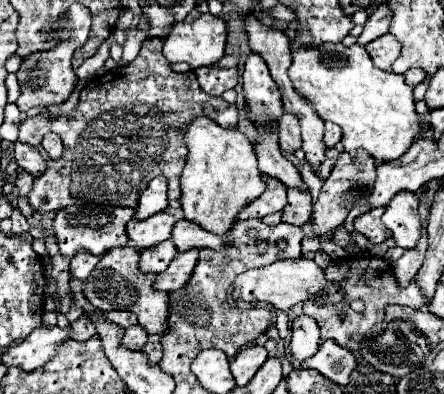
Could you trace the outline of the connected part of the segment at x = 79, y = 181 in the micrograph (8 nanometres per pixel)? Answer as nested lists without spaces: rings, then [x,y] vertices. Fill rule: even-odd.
[[[147,38],[143,42],[139,56],[133,62],[101,74],[107,76],[107,80],[89,82],[81,90],[83,96],[79,100],[79,108],[75,108],[73,114],[53,120],[53,124],[57,124],[55,132],[63,140],[63,156],[59,162],[49,164],[43,176],[35,178],[33,192],[29,194],[29,204],[33,206],[33,210],[51,212],[71,204],[109,204],[109,206],[135,208],[147,184],[159,174],[167,176],[169,180],[169,200],[177,200],[181,194],[179,176],[187,160],[187,146],[183,144],[183,132],[187,130],[187,124],[191,124],[191,120],[199,116],[207,116],[215,120],[221,128],[237,126],[235,104],[225,102],[221,96],[205,94],[193,70],[185,74],[173,72],[169,68],[169,62],[161,54],[161,48],[163,48],[161,38]],[[65,124],[79,124],[79,130],[65,130],[67,128]]]

